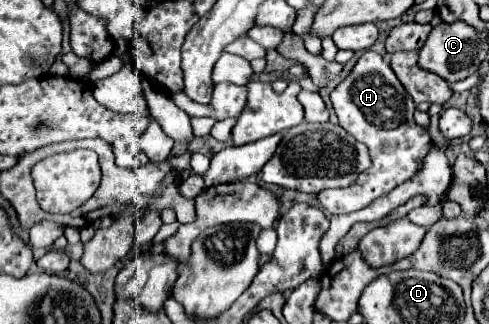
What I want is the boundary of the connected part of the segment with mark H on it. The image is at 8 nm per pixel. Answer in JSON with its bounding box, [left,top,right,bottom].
[318,50,432,214]

